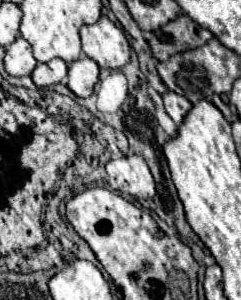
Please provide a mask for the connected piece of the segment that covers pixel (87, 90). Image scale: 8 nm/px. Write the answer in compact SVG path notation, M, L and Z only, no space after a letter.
M81 54L79 60L69 64L69 72L67 72L67 88L79 96L79 98L89 98L93 94L93 88L99 80L99 66L87 58L85 54Z

